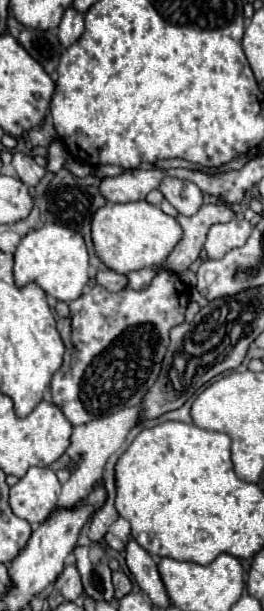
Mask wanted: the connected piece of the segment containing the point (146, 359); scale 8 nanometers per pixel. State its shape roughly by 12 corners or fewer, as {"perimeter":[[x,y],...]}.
{"perimeter":[[100,285],[70,303],[74,357],[52,379],[72,425],[138,405],[188,291]]}

